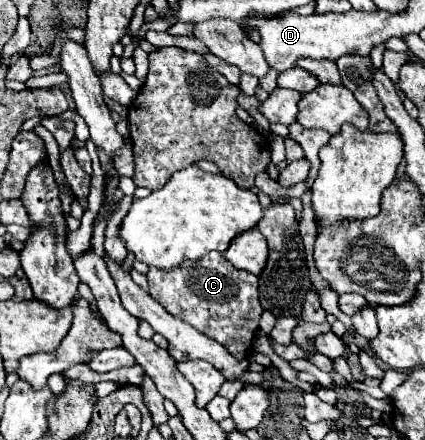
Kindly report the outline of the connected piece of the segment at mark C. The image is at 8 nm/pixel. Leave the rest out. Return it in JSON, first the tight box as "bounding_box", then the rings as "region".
{"bounding_box":[147,251,263,359],"region":[[[211,251],[199,263],[183,263],[171,273],[151,267],[147,279],[151,297],[171,315],[189,323],[199,333],[219,341],[233,357],[245,359],[251,353],[263,311],[257,291],[259,279],[253,273],[237,271],[219,251]]]}

